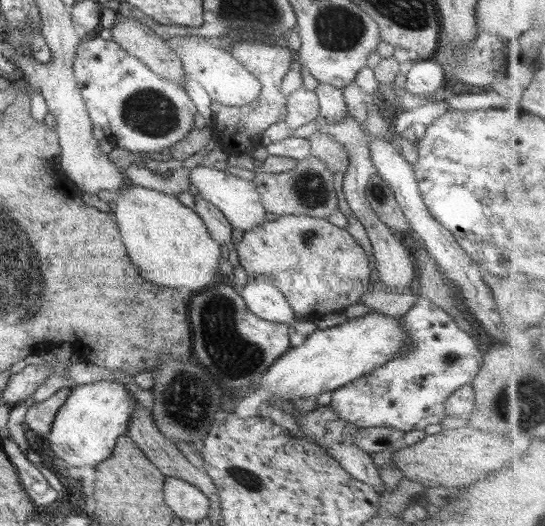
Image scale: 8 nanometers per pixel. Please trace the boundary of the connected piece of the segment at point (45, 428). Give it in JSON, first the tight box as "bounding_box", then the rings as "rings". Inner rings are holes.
{"bounding_box":[24,387,71,437],"rings":[[[65,387],[58,391],[58,393],[55,393],[50,399],[46,399],[43,402],[36,402],[29,407],[24,424],[30,434],[39,433],[46,437],[47,433],[50,433],[53,419],[69,396],[70,390],[71,388]]]}

